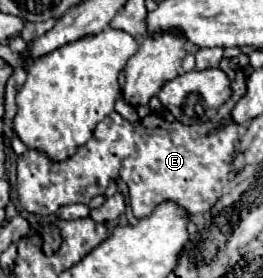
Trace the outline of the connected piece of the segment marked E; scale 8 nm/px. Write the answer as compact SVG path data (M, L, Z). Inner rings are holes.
M237 70L231 90L231 98L207 124L183 126L179 122L167 122L159 114L149 114L139 124L129 124L117 112L111 112L97 124L91 140L79 148L71 160L51 162L41 152L27 150L17 162L17 192L21 206L31 214L47 216L67 204L89 204L93 196L105 192L109 180L117 180L121 176L121 180L129 186L135 218L151 216L153 210L167 200L175 202L193 216L207 212L229 182L227 174L237 140L237 126L225 124L213 136L207 136L207 128L211 128L211 124L227 122L231 108L237 104L239 96L243 96L245 76L241 70Z

